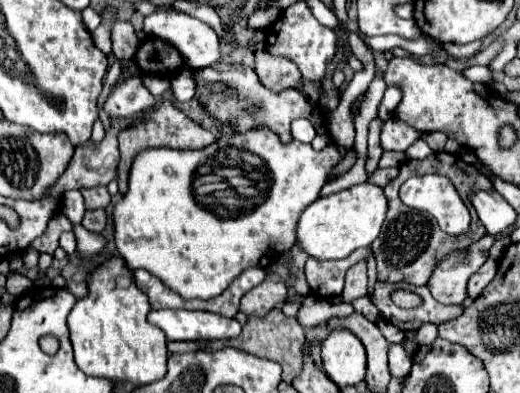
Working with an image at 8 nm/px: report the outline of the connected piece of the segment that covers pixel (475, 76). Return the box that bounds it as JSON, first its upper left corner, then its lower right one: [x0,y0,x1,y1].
[463,65,493,83]

